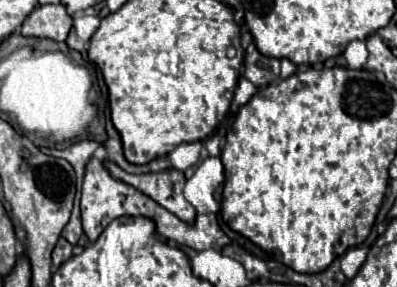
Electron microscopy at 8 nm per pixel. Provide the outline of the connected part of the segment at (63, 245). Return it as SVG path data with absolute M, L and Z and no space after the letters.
M60 237L58 243L56 243L56 247L54 247L54 251L52 251L52 263L56 267L60 267L70 257L72 257L72 245L64 237Z

